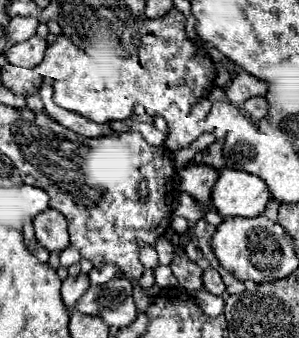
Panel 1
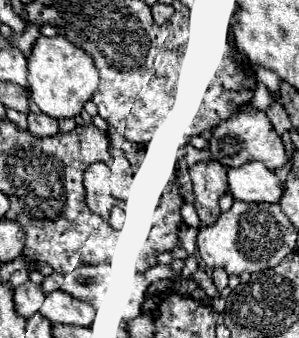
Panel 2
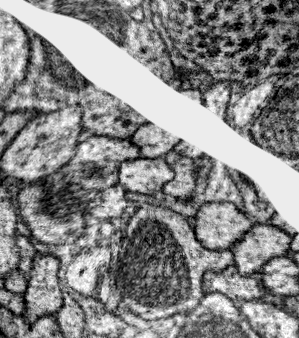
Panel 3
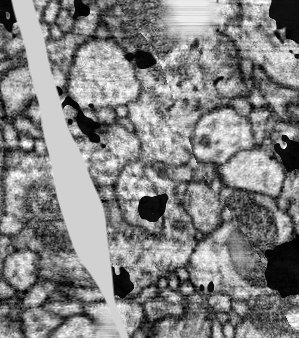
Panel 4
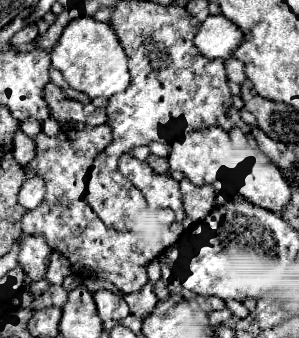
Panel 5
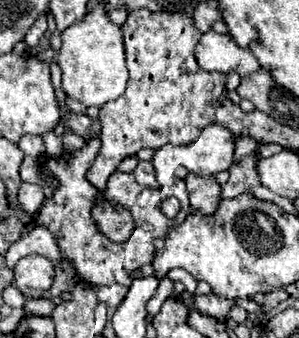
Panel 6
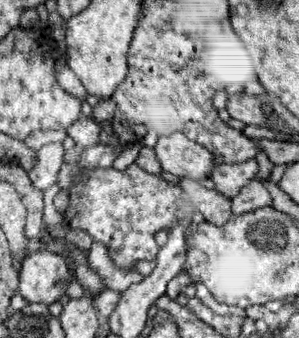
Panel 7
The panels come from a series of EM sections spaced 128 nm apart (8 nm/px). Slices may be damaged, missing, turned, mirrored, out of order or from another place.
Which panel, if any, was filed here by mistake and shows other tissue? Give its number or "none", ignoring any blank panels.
3

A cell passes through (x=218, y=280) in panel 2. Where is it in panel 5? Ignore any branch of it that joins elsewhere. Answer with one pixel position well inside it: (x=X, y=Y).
(x=209, y=304)

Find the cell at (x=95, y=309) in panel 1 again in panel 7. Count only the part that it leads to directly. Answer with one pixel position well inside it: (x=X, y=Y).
(x=107, y=300)

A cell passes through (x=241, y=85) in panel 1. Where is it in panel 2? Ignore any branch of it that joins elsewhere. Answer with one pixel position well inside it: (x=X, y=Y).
(x=263, y=99)

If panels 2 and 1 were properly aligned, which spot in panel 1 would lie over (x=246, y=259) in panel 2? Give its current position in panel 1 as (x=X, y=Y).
(x=249, y=271)

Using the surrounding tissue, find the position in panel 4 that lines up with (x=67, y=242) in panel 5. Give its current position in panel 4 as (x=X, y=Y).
(x=58, y=262)

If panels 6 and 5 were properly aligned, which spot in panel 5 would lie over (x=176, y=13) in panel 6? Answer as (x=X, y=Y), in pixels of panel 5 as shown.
(x=180, y=2)

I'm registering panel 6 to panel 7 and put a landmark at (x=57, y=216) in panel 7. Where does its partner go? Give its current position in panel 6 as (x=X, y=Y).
(x=52, y=227)

